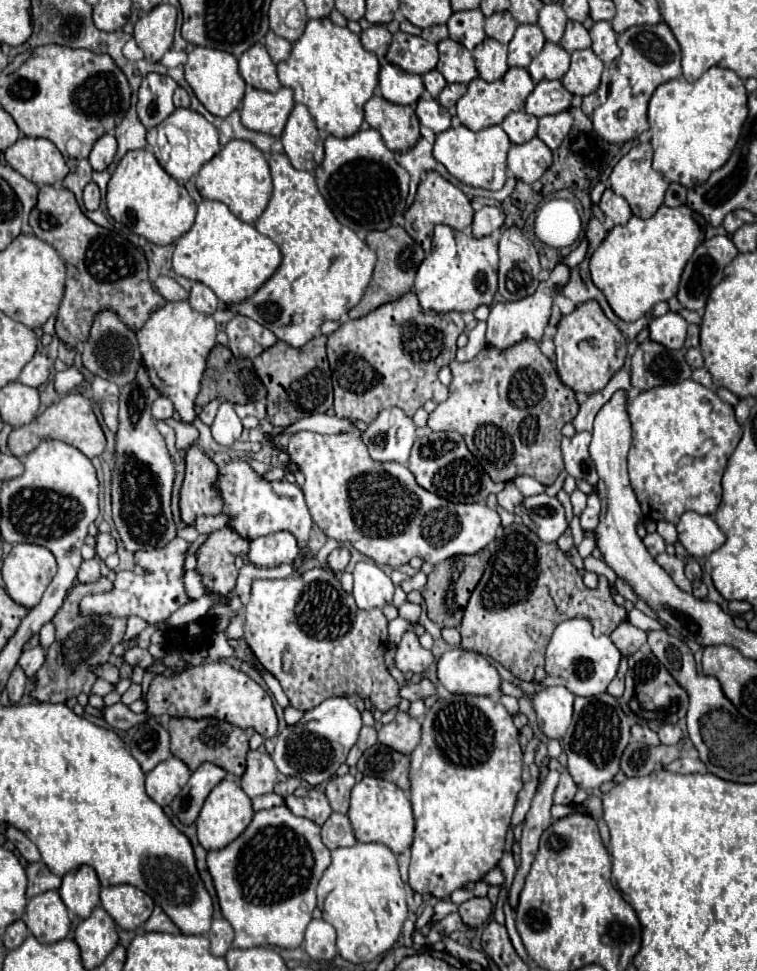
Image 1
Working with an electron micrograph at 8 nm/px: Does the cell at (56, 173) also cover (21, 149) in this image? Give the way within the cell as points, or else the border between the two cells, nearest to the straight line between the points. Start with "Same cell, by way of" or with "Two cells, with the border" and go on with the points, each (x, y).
Same cell, by way of (55, 174)

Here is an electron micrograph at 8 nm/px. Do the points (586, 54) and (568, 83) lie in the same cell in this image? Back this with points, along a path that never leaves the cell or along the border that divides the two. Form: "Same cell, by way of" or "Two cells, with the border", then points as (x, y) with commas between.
Same cell, by way of (594, 73), (582, 89)

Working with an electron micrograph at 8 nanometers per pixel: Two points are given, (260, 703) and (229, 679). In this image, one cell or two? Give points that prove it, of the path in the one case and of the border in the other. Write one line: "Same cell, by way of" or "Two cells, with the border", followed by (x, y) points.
Same cell, by way of (240, 695)

